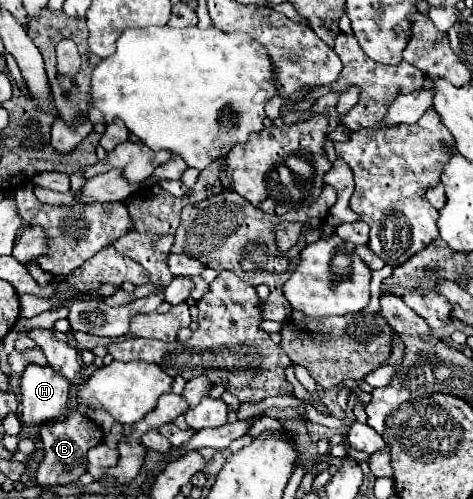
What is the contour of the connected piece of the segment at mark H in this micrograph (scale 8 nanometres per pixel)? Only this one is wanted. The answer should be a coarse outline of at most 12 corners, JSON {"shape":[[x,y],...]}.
{"shape":[[50,365],[22,373],[22,423],[60,417],[70,383]]}

